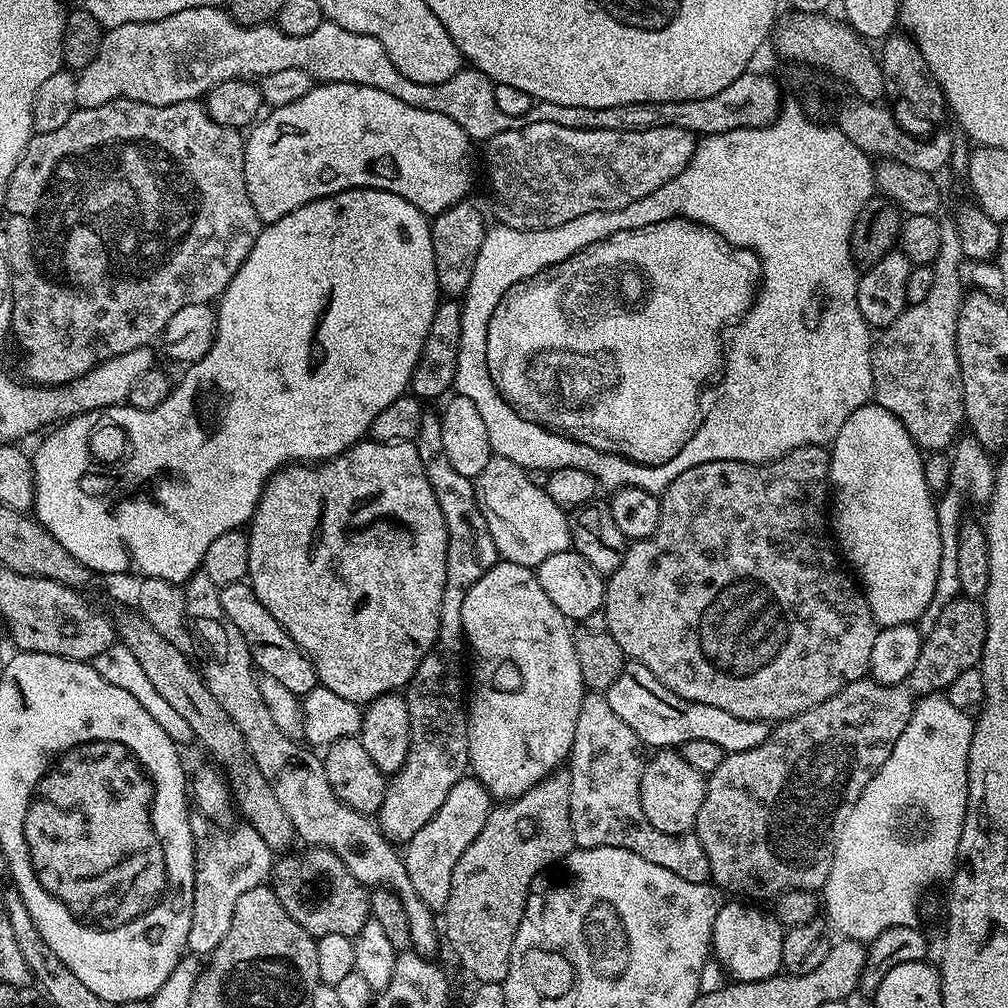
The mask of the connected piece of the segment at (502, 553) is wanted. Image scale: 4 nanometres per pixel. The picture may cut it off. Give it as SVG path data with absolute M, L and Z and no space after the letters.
M493 455L474 483L480 509L486 518L491 538L494 539L497 555L501 559L533 569L550 554L562 553L571 547L571 521L565 509L560 508L544 488L540 489L533 485L528 480L525 469L512 459Z

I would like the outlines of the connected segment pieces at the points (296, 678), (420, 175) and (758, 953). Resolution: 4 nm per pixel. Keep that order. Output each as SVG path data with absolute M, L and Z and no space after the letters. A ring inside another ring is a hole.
M241 582L223 585L220 590L220 605L226 618L234 622L238 634L246 638L246 646L252 655L252 663L263 675L275 678L281 686L286 686L286 690L290 690L295 696L301 698L318 687L316 671L310 658L300 649L298 642L294 642L294 638L286 634L278 618L274 618L274 614L270 614L270 610L266 610L266 606L258 602L258 594L254 594L251 584Z
M320 82L302 98L298 98L281 108L273 108L267 114L268 117L265 115L247 133L244 146L246 190L250 194L250 202L254 202L254 210L258 214L258 218L264 224L278 222L278 218L286 218L286 214L290 214L310 202L345 192L351 188L377 188L378 190L386 190L390 194L398 194L398 198L406 198L406 202L410 202L418 211L431 218L437 216L442 210L461 203L467 197L464 195L472 188L472 148L474 148L474 141L468 137L466 130L462 130L462 126L458 126L458 122L454 122L454 118L446 118L446 114L434 114L434 110L418 110L418 106L410 106L406 102L394 98L394 94L386 94L386 90L374 90L374 86L362 86L361 84Z
M732 898L729 904L721 903L716 909L714 930L712 931L712 951L715 963L736 982L769 980L781 971L782 942L785 929L775 915L763 912L763 907L753 906ZM749 904L749 905L748 905ZM756 907L756 908L751 908Z

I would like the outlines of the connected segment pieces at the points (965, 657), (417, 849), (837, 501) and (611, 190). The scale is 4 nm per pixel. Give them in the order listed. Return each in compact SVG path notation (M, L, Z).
M961 594L944 607L942 614L938 614L938 622L927 629L920 645L918 666L914 666L902 683L886 686L871 678L855 680L838 690L838 694L826 698L826 702L818 702L818 706L802 714L779 721L762 746L727 753L722 766L706 777L706 794L694 829L710 862L711 883L717 889L732 892L728 894L756 902L771 901L783 892L815 893L823 889L834 862L838 834L846 818L850 818L854 802L862 798L862 790L866 790L870 778L882 770L882 762L890 758L894 742L902 738L902 730L906 730L917 700L948 689L958 674L977 667L985 642L984 605L979 599Z
M465 774L461 780L454 782L438 814L434 814L434 818L430 818L430 822L426 822L426 826L422 826L422 830L418 830L418 834L403 845L406 874L410 874L414 890L418 890L418 898L422 898L432 912L443 913L450 898L450 878L454 878L454 866L458 866L462 850L466 850L466 846L478 838L478 830L486 826L486 818L493 807L494 801L486 786L482 786L475 776Z
M875 402L863 404L858 410L854 410L854 414L850 414L850 418L846 418L842 430L838 430L838 438L830 445L830 524L834 529L839 551L847 563L848 560L852 563L853 569L851 568L851 571L854 573L880 628L893 628L903 624L915 625L919 621L920 615L926 610L926 606L930 606L930 602L934 598L934 586L938 582L938 570L940 569L942 538L936 517L938 504L934 499L934 492L927 486L924 462L925 457L922 455L922 449L912 440L906 426L890 410L884 409L883 406Z
M534 122L494 134L483 145L488 180L496 195L496 220L518 230L542 230L562 226L582 214L617 212L642 198L654 194L658 186L670 182L688 166L697 137L677 128L655 128L623 132L622 130L574 130L554 122Z

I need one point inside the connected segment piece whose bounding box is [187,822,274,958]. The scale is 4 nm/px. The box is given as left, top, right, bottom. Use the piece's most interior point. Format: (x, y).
(229, 865)

